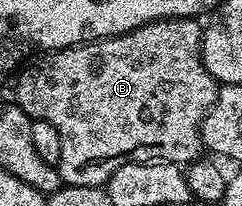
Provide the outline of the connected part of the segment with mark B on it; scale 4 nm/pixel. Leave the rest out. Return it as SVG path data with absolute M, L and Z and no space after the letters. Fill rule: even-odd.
M194 17L188 19L157 19L151 23L146 23L143 27L132 29L123 35L113 35L107 39L97 39L91 43L81 43L75 47L65 47L59 51L47 51L39 54L37 58L30 61L35 61L35 63L27 62L17 72L17 75L19 74L18 95L22 99L26 99L27 104L25 103L25 106L32 112L33 118L43 119L52 125L56 125L56 133L60 133L60 157L56 166L61 182L65 186L101 187L109 181L110 174L125 163L177 163L179 165L190 165L199 158L202 117L214 104L219 89L219 84L207 73L206 67L202 64L200 54L202 49L202 29L203 24Z

